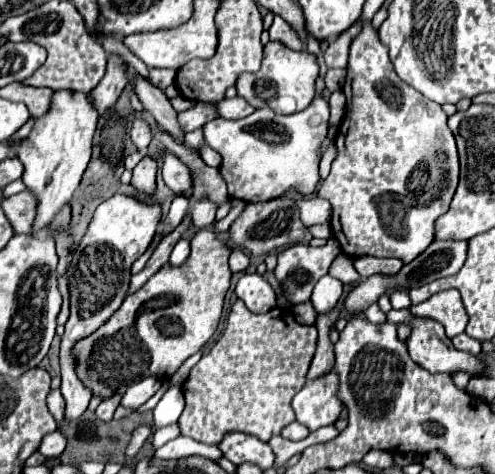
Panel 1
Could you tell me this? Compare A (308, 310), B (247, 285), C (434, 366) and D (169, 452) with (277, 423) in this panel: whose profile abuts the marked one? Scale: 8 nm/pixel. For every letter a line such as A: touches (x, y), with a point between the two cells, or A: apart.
A: touches (297, 321)
B: touches (250, 309)
C: apart
D: touches (199, 441)

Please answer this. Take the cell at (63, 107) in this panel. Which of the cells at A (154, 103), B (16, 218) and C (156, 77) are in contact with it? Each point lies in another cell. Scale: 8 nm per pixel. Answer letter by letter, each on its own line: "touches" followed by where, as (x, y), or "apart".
A: apart
B: touches (35, 208)
C: apart

